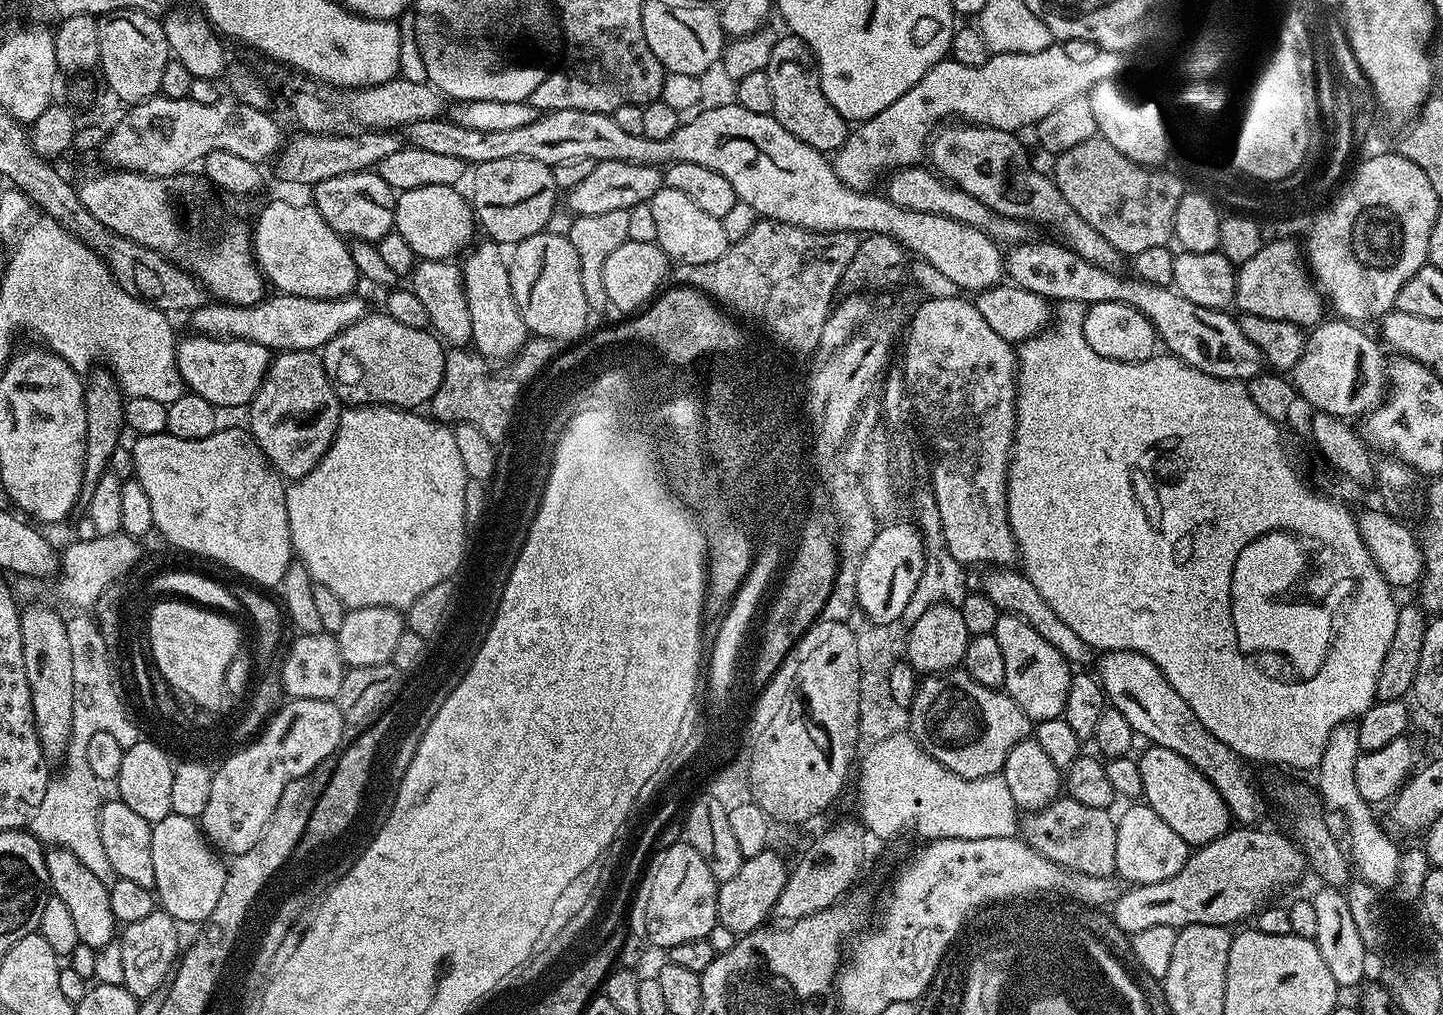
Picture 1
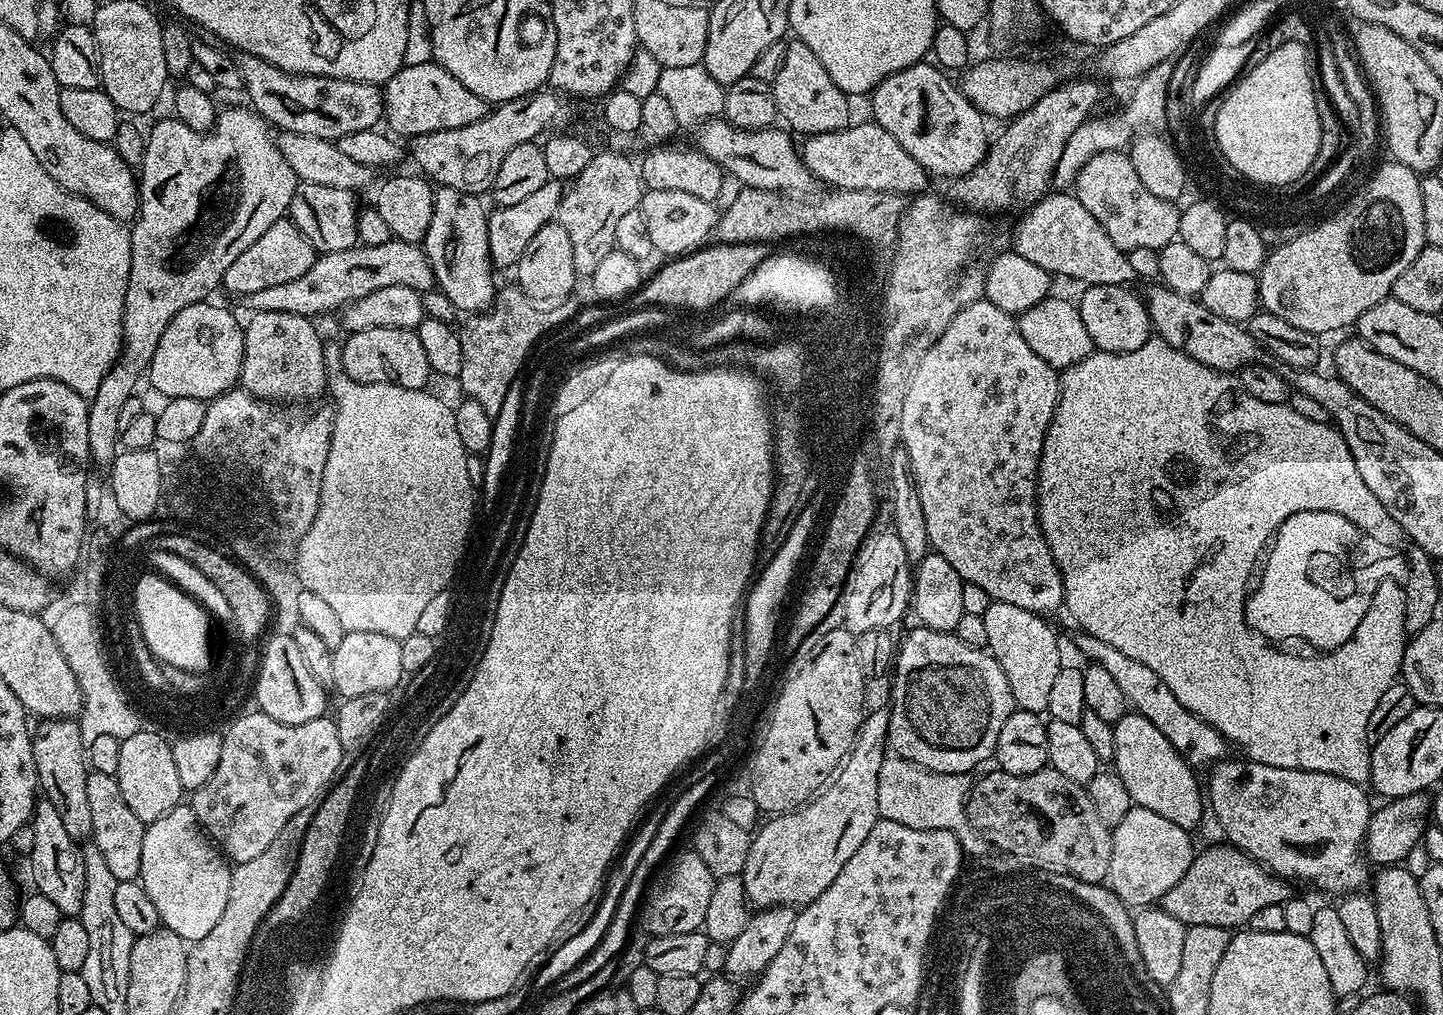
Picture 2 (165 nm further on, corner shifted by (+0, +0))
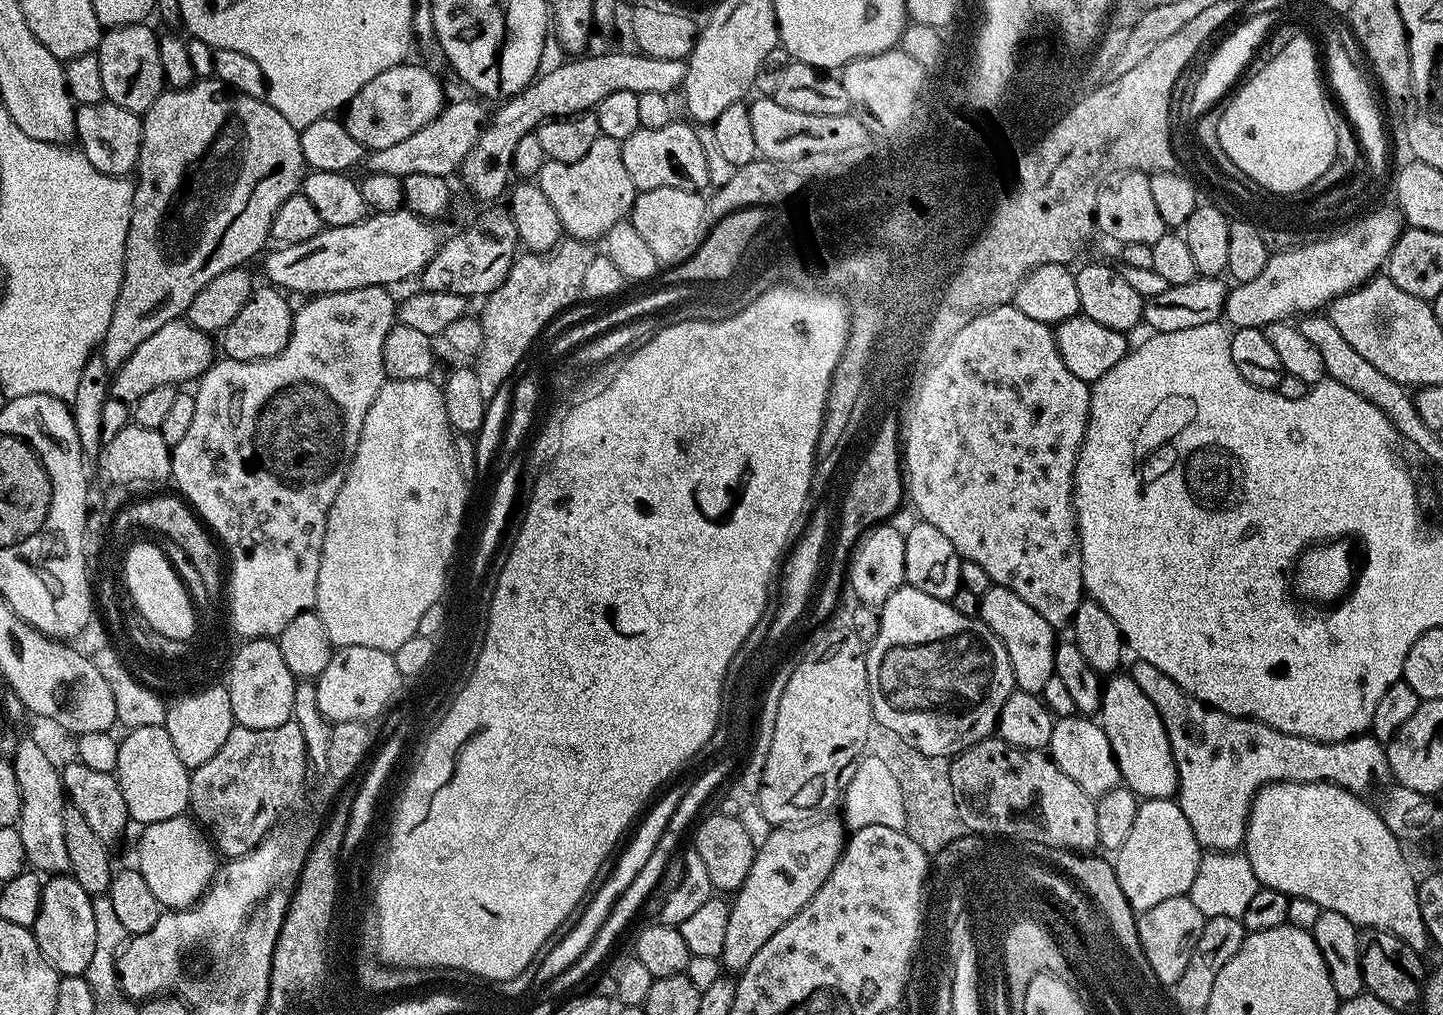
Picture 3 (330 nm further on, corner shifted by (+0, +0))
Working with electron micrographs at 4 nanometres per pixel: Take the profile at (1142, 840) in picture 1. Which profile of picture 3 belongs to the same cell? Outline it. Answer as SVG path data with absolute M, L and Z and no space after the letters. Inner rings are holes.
M1145 800L1134 818L1134 826L1126 843L1114 856L1114 867L1118 886L1126 894L1126 902L1137 914L1166 902L1166 898L1185 895L1194 882L1194 874L1200 865L1202 849L1182 814L1179 803L1170 800Z

